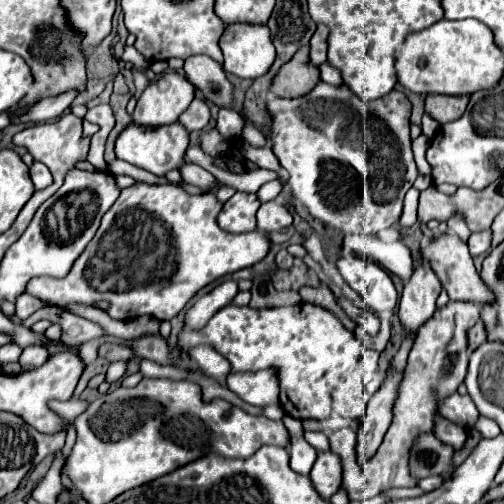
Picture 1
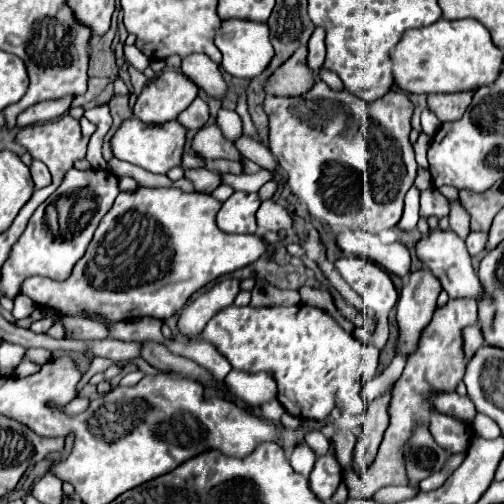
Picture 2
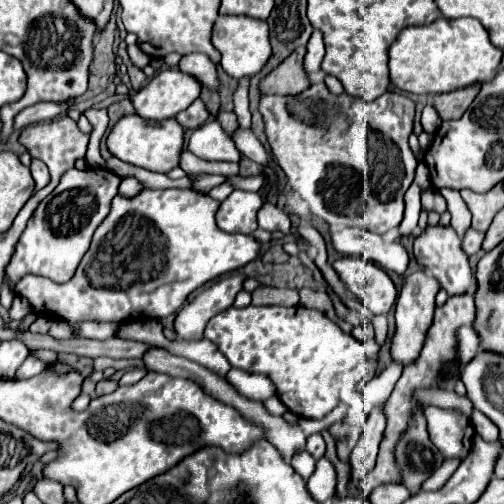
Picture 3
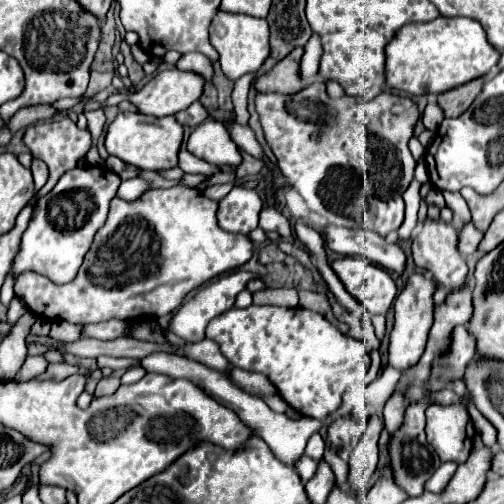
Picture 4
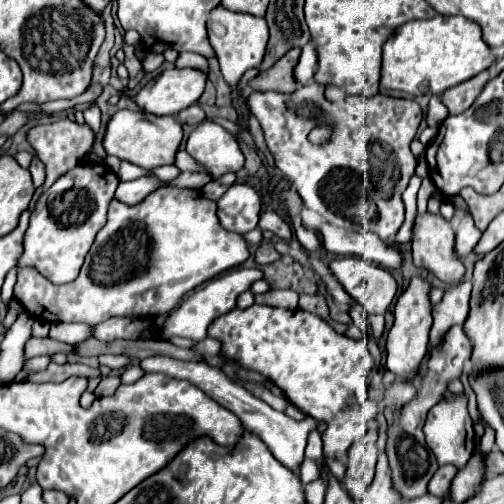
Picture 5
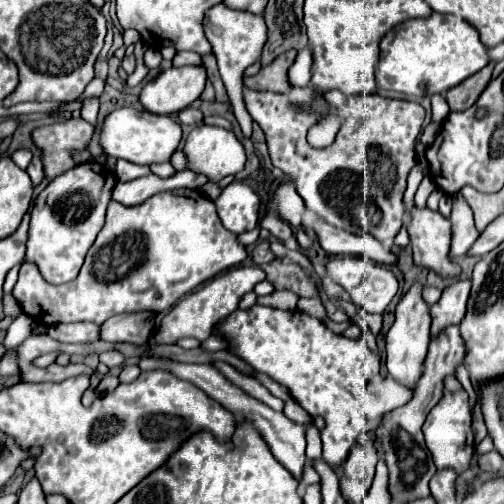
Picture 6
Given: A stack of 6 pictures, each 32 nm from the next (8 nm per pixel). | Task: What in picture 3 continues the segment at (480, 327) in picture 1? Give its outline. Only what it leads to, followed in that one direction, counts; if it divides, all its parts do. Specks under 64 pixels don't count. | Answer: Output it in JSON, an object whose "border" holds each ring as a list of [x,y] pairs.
{"border":[[[474,326],[460,328],[460,364],[462,368],[476,356],[480,348],[480,336]]]}

